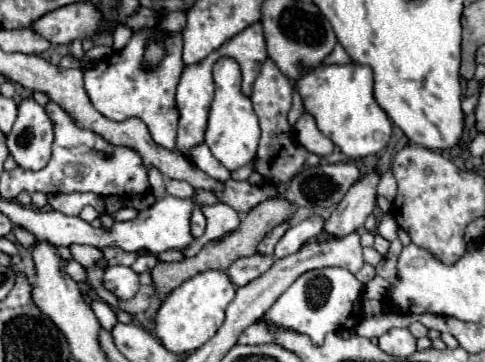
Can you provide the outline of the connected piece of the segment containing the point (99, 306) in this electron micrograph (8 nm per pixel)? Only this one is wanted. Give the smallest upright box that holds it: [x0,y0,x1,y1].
[92,300,116,330]

